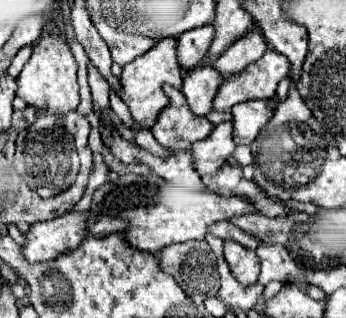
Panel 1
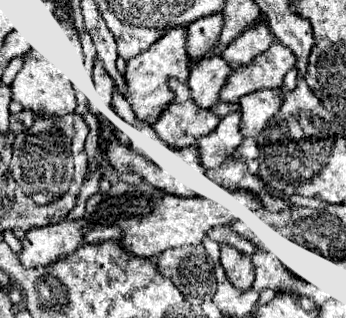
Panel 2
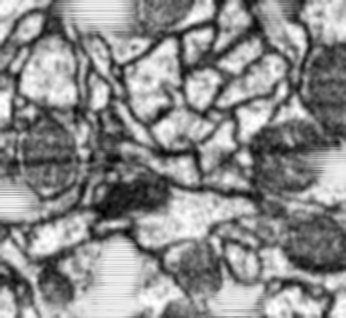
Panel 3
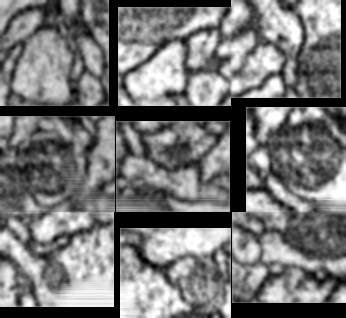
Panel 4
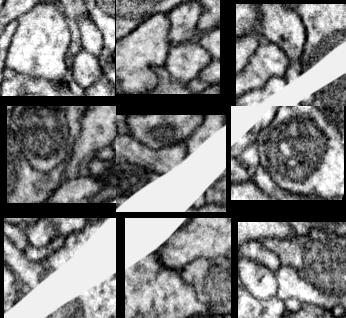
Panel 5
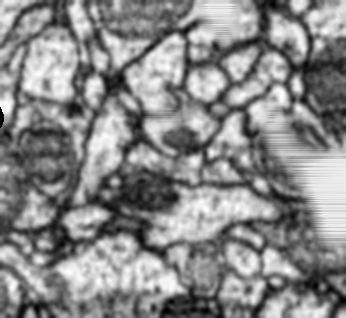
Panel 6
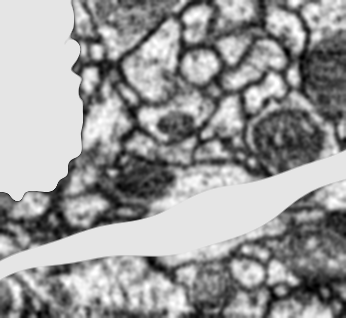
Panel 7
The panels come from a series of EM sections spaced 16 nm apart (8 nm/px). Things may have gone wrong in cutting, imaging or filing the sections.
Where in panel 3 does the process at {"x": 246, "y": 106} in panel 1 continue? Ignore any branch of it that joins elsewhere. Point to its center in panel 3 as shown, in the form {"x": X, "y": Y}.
{"x": 253, "y": 117}

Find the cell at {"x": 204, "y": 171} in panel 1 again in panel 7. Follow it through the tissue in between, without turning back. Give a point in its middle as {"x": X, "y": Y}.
{"x": 228, "y": 120}

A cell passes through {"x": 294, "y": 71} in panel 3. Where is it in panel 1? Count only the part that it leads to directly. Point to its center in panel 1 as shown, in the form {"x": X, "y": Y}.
{"x": 289, "y": 39}

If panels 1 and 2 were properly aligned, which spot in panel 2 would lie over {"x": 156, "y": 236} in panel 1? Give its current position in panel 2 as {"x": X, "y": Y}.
{"x": 151, "y": 243}

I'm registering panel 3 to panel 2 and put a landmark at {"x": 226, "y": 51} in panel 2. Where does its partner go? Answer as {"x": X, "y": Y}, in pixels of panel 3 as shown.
{"x": 218, "y": 61}

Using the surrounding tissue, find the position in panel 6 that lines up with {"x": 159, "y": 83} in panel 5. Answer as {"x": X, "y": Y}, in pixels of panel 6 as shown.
{"x": 178, "y": 106}

